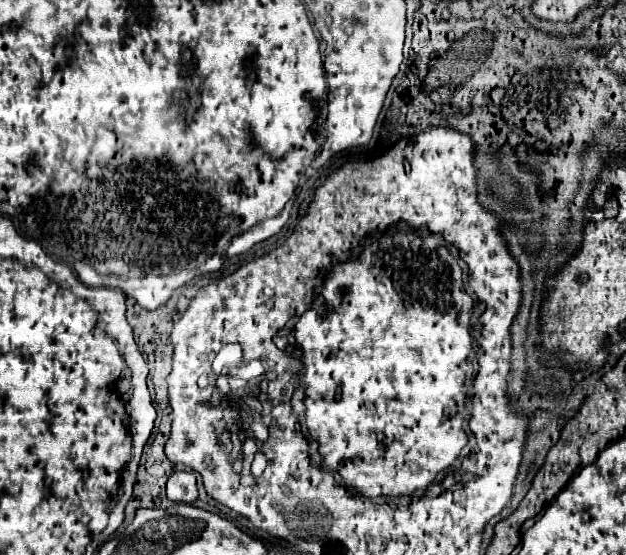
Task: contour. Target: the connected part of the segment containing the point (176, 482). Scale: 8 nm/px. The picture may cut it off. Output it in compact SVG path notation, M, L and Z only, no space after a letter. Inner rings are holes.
M189 471L173 473L167 481L167 499L173 503L193 503L197 499L195 475Z

